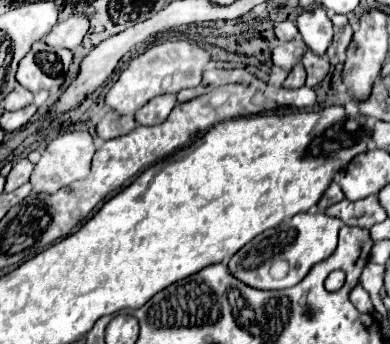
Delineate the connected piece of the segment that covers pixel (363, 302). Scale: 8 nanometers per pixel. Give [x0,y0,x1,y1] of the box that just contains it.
[352,284,374,314]

